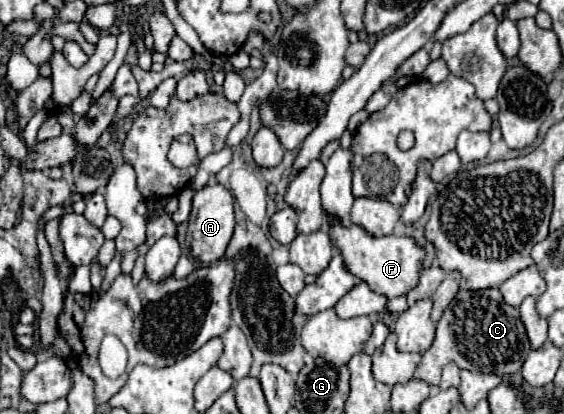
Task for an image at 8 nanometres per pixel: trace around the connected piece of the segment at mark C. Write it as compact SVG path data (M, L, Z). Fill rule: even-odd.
M498 288L460 290L438 320L434 344L422 354L422 362L416 368L414 378L436 386L440 382L440 372L448 362L456 362L458 368L470 372L512 376L520 372L530 350L532 348L526 336L526 328L520 320L520 310L508 306Z

